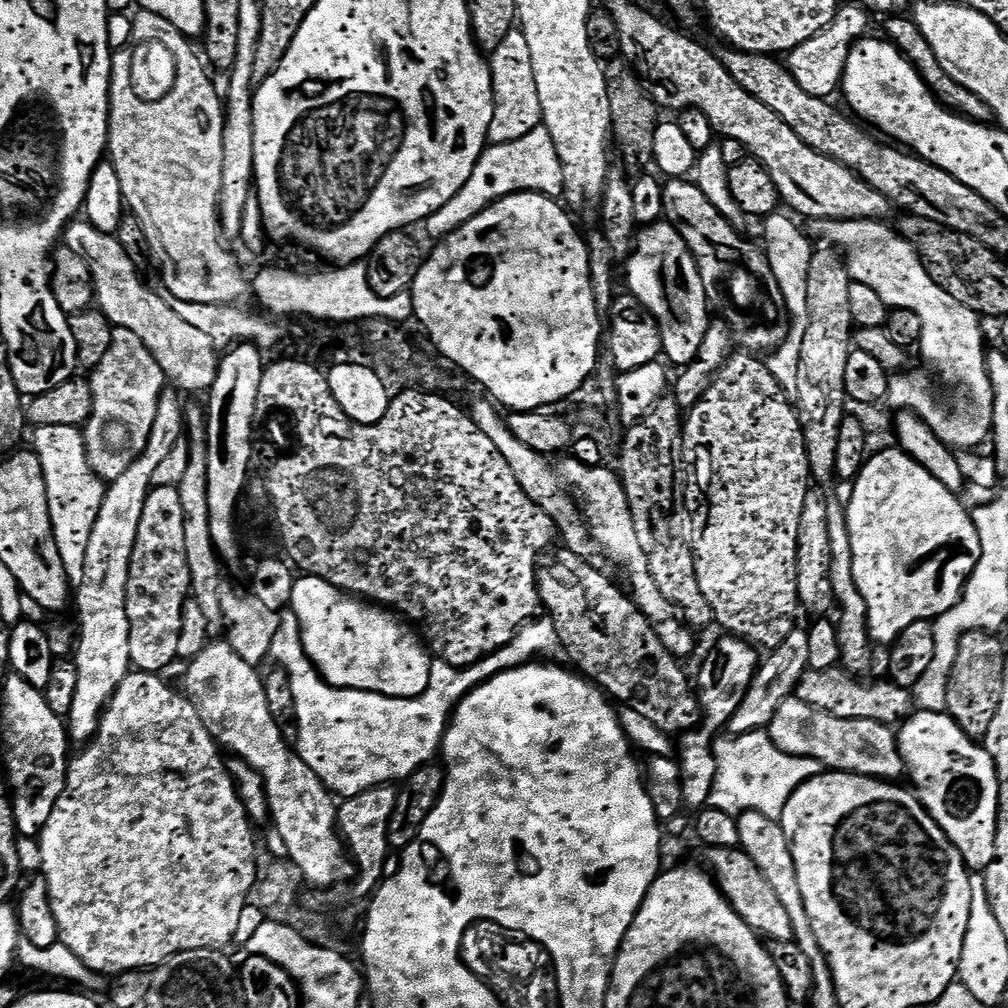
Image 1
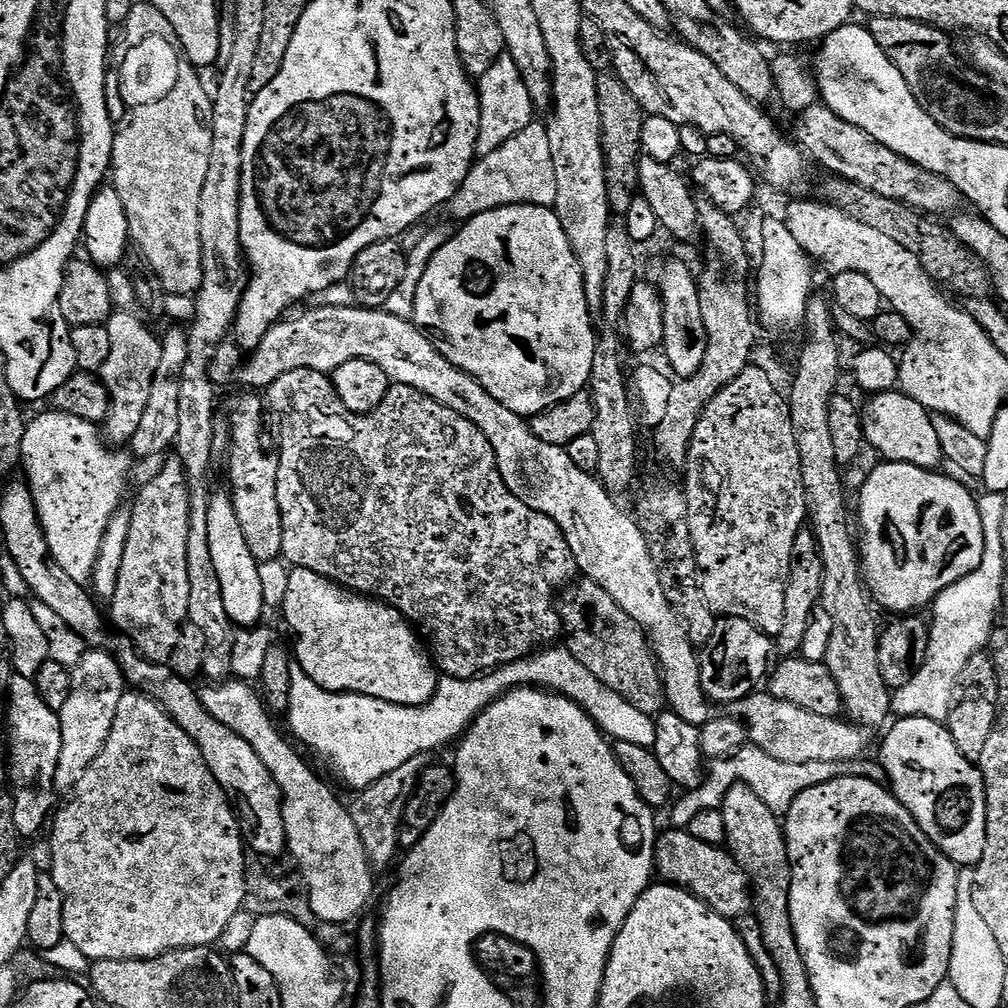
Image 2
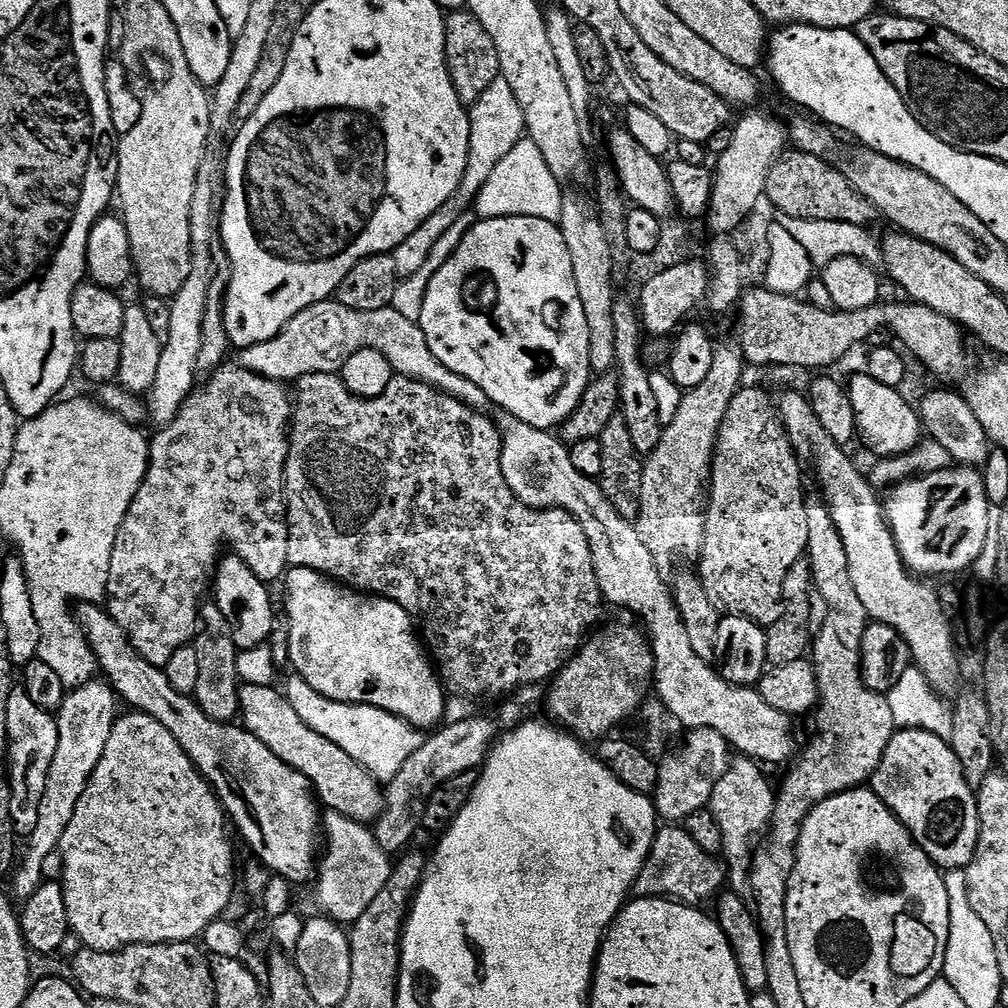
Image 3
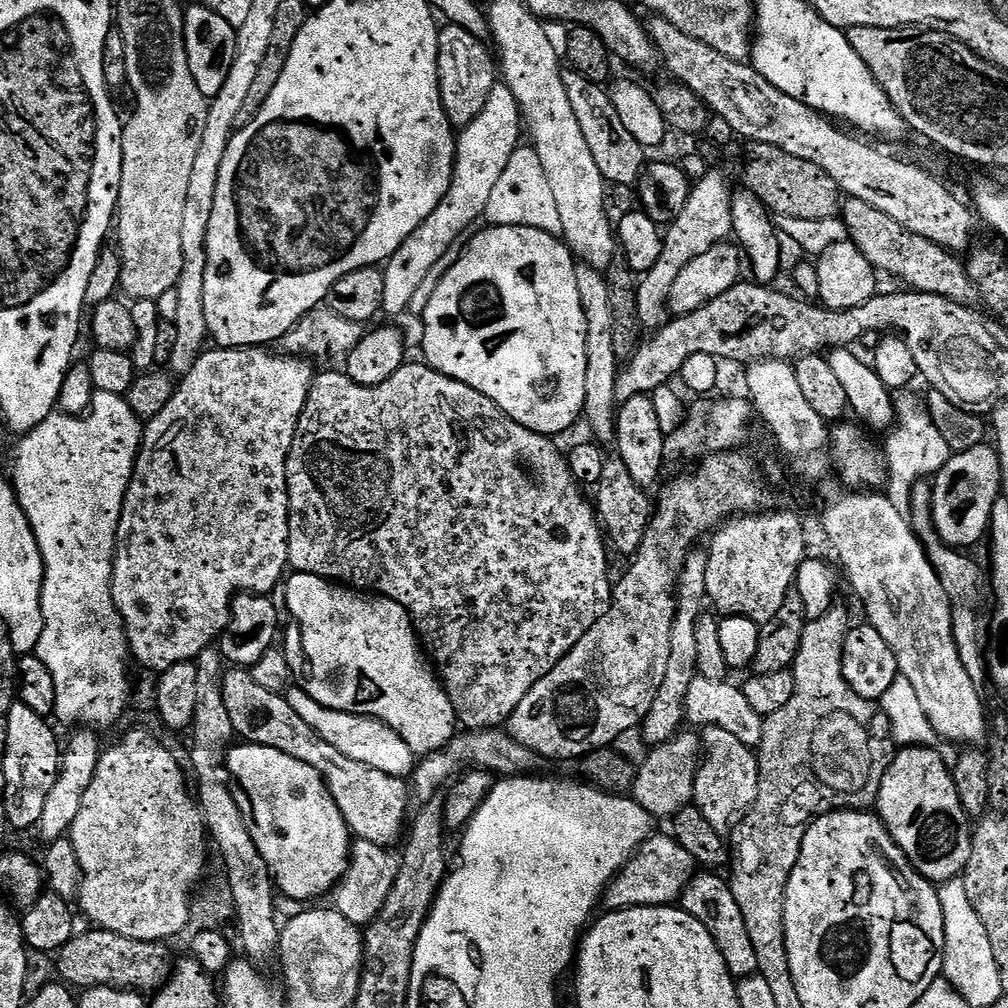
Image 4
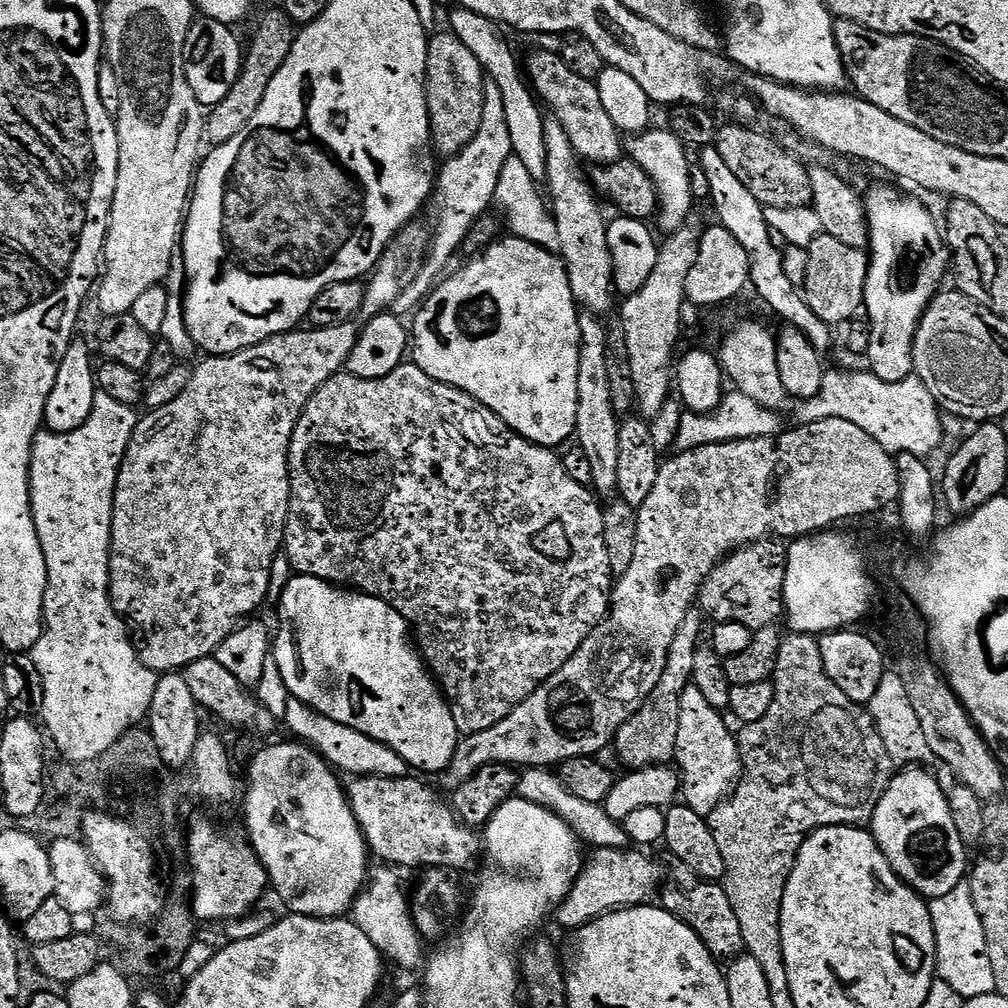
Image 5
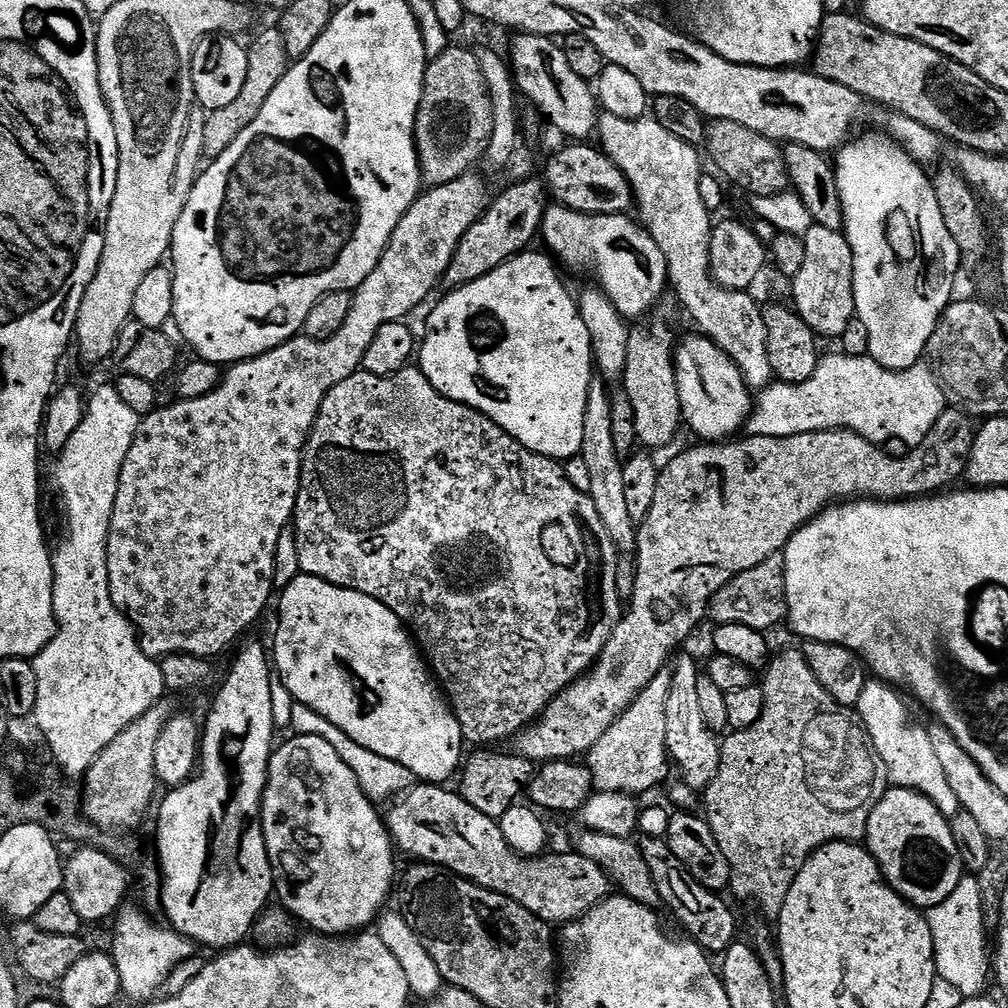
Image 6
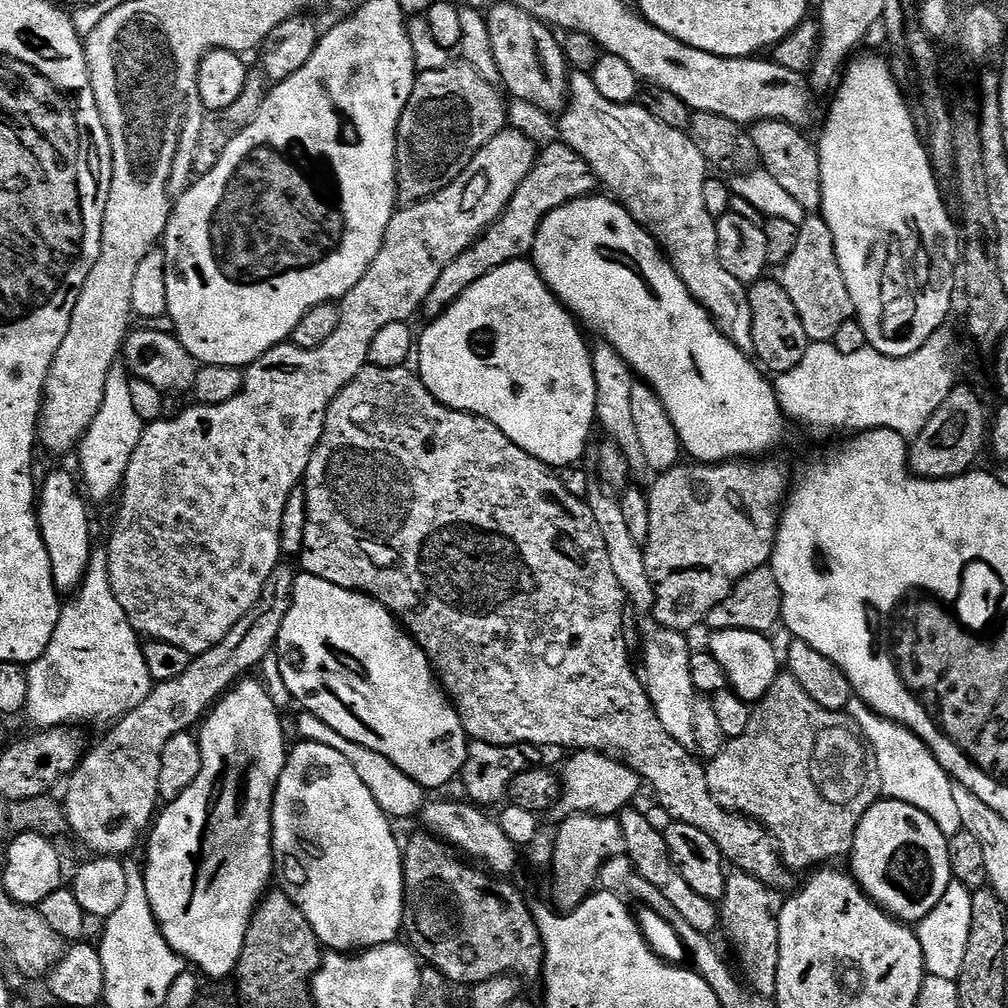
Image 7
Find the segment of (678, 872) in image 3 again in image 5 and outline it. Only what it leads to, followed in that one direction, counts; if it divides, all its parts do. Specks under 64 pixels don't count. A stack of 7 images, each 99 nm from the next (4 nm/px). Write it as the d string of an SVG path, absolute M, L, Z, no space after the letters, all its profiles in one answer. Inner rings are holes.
M597 847L587 857L586 863L580 869L576 885L566 894L562 903L554 909L554 920L557 920L567 930L575 930L594 922L607 912L618 912L622 908L638 908L649 903L652 895L661 891L666 879L665 869L656 860L647 856L647 851L632 850L626 852L623 847Z

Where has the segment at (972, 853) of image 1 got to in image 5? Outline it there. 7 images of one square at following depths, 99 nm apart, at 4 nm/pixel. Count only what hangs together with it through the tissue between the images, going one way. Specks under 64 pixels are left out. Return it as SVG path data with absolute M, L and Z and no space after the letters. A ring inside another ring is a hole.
M924 766L905 767L889 779L888 788L872 815L870 831L882 854L886 854L892 869L925 900L931 902L942 898L942 894L950 894L954 886L965 883L966 873L970 868L969 849L962 842L958 829L954 827L945 785L940 785Z

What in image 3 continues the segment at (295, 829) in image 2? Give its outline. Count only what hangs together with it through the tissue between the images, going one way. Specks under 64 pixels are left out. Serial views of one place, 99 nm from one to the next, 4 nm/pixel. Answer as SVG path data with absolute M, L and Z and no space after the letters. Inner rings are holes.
M327 811L322 818L322 830L328 846L321 855L316 893L323 913L342 926L350 926L378 896L389 881L393 861L379 846L375 833L365 824L354 822L345 815Z

